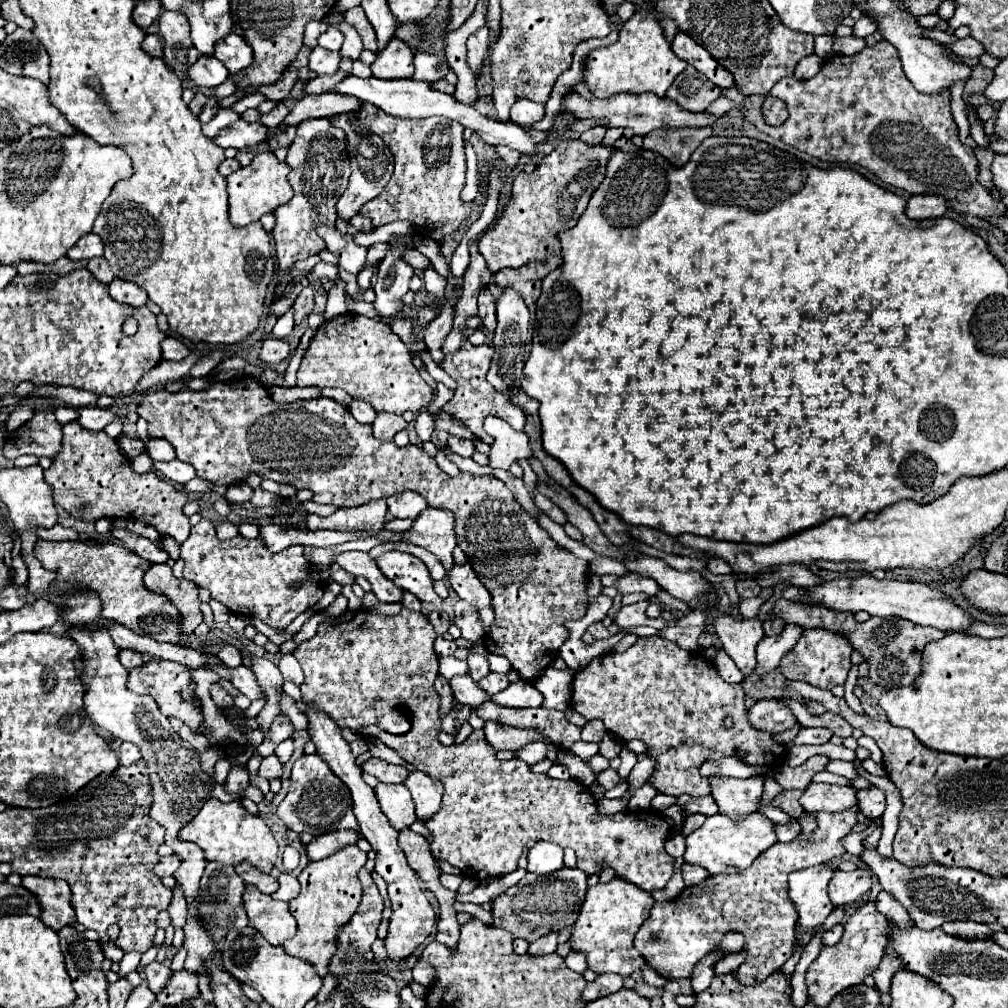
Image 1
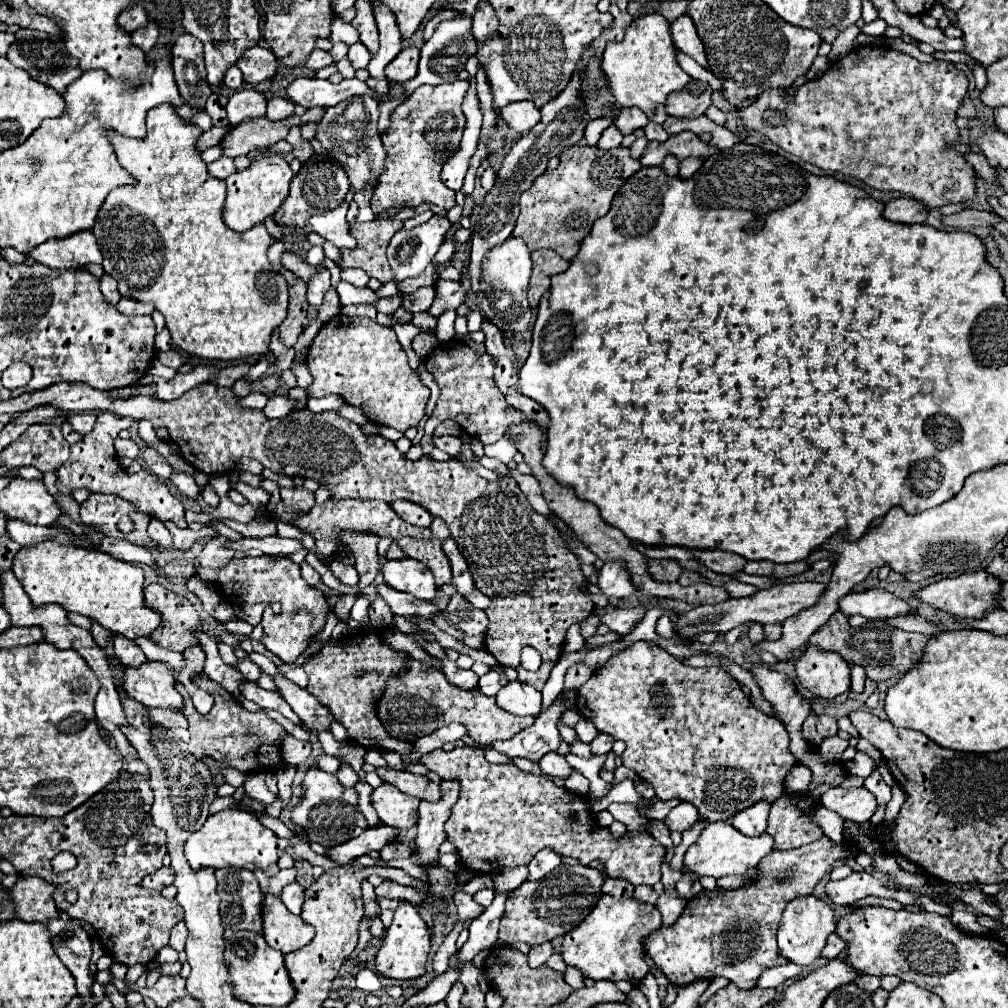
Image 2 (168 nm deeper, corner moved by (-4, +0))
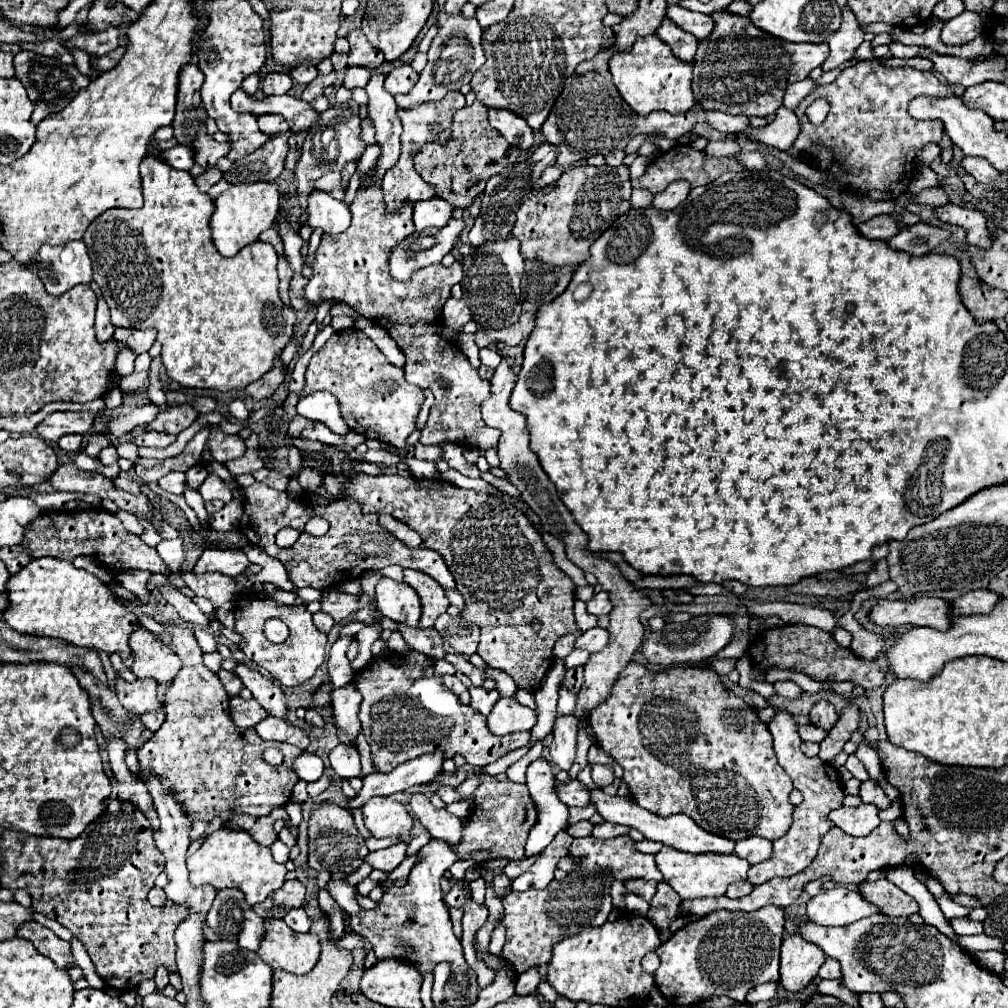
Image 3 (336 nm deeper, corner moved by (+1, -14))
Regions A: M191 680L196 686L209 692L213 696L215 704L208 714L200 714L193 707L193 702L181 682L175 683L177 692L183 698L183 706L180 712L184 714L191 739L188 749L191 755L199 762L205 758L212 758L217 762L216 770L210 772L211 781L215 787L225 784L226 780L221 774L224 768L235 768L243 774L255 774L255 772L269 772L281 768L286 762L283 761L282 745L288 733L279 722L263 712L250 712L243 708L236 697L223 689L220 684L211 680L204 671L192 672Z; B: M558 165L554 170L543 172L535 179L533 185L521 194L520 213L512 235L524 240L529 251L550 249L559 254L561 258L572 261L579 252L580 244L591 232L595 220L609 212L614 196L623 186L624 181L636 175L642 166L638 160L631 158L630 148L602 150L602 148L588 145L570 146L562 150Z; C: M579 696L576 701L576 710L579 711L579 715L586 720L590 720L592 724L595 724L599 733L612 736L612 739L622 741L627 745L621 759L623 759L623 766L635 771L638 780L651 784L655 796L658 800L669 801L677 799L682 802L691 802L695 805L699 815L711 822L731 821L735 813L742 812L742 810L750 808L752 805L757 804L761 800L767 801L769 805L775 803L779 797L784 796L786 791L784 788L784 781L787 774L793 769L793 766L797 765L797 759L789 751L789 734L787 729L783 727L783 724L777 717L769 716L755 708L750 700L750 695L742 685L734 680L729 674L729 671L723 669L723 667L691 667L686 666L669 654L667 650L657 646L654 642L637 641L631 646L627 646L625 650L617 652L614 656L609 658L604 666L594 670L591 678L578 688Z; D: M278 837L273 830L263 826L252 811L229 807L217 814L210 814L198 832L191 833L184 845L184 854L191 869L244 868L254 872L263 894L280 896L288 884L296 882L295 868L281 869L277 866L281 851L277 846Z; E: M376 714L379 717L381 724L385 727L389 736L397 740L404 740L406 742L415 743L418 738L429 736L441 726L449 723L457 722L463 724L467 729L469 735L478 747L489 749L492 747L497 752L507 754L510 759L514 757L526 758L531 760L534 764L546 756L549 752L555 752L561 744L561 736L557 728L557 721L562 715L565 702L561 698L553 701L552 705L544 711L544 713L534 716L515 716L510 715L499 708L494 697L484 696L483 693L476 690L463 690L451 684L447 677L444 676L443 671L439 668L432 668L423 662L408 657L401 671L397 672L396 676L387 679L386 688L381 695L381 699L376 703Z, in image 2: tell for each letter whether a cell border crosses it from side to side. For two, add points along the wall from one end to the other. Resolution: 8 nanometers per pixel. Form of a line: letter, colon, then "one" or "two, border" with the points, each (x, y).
A: one
B: one
C: one
D: two, border (253, 871), (260, 869), (267, 876), (274, 875), (280, 871)
E: two, border (536, 717), (530, 726), (525, 727), (507, 740), (498, 739), (492, 746)

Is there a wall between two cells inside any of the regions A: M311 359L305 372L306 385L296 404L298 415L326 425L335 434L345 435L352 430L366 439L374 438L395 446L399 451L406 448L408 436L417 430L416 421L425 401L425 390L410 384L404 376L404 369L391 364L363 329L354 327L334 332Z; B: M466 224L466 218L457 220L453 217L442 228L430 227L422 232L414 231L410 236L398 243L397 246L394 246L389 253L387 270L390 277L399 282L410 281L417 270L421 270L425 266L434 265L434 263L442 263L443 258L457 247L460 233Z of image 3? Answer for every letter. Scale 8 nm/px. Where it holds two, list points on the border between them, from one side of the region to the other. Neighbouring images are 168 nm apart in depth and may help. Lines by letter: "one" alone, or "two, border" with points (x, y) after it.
A: two, border (302, 394), (316, 390), (329, 391), (338, 404), (341, 417), (350, 429)
B: one

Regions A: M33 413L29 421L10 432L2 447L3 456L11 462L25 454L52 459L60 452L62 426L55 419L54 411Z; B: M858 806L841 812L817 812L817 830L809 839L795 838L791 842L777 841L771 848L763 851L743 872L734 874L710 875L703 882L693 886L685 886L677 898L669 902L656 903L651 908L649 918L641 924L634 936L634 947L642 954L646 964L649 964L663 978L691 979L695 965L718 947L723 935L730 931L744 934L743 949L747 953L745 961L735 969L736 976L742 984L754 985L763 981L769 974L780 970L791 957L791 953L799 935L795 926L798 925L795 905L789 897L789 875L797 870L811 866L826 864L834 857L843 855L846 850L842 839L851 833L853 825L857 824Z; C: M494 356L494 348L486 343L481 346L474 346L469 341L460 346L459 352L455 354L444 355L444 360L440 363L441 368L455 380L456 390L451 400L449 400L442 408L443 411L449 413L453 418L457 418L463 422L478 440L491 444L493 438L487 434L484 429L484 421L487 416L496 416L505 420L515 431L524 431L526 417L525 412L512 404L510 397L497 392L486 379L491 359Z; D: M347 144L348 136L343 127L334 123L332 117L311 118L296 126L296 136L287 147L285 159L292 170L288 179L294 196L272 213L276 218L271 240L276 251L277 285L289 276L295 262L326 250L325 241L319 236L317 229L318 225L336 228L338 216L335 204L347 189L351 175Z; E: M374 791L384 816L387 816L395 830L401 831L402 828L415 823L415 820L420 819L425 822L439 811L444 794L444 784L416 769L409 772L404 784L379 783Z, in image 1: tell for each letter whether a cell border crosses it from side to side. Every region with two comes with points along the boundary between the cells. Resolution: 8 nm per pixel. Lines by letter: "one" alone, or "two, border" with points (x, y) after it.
A: one
B: one
C: one
D: one
E: two, border (403, 785), (414, 802), (415, 814), (418, 818)

